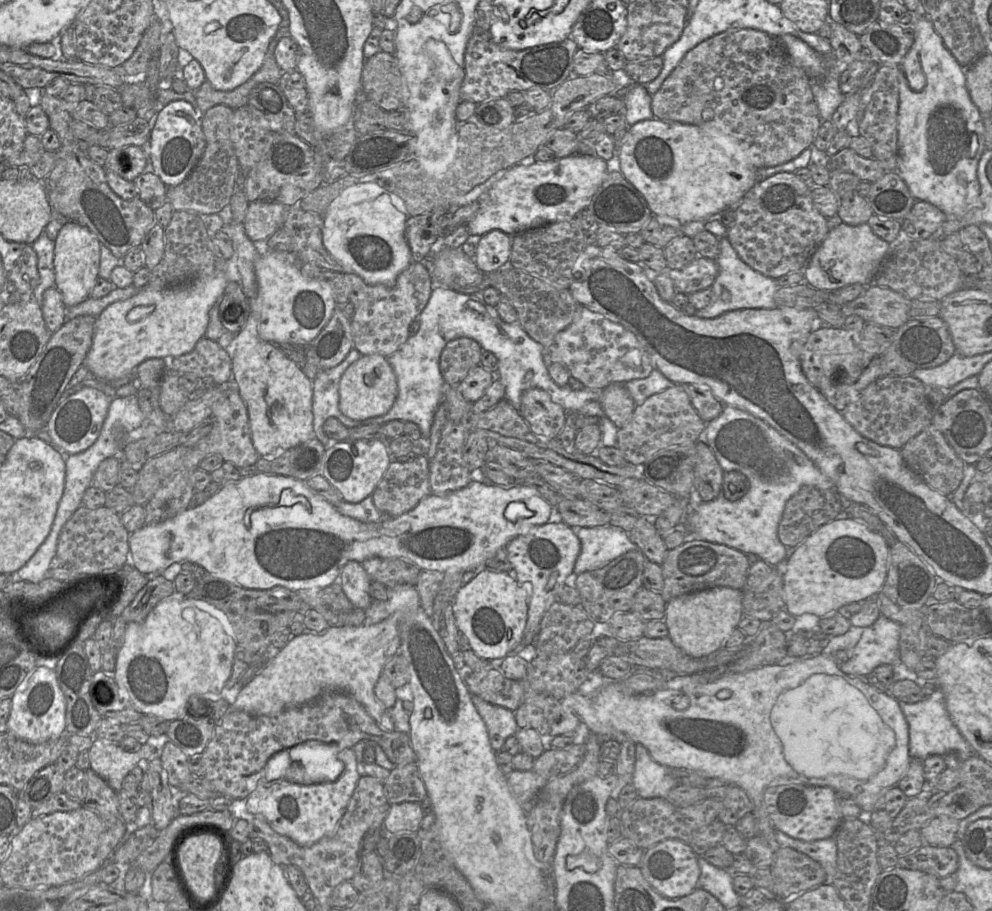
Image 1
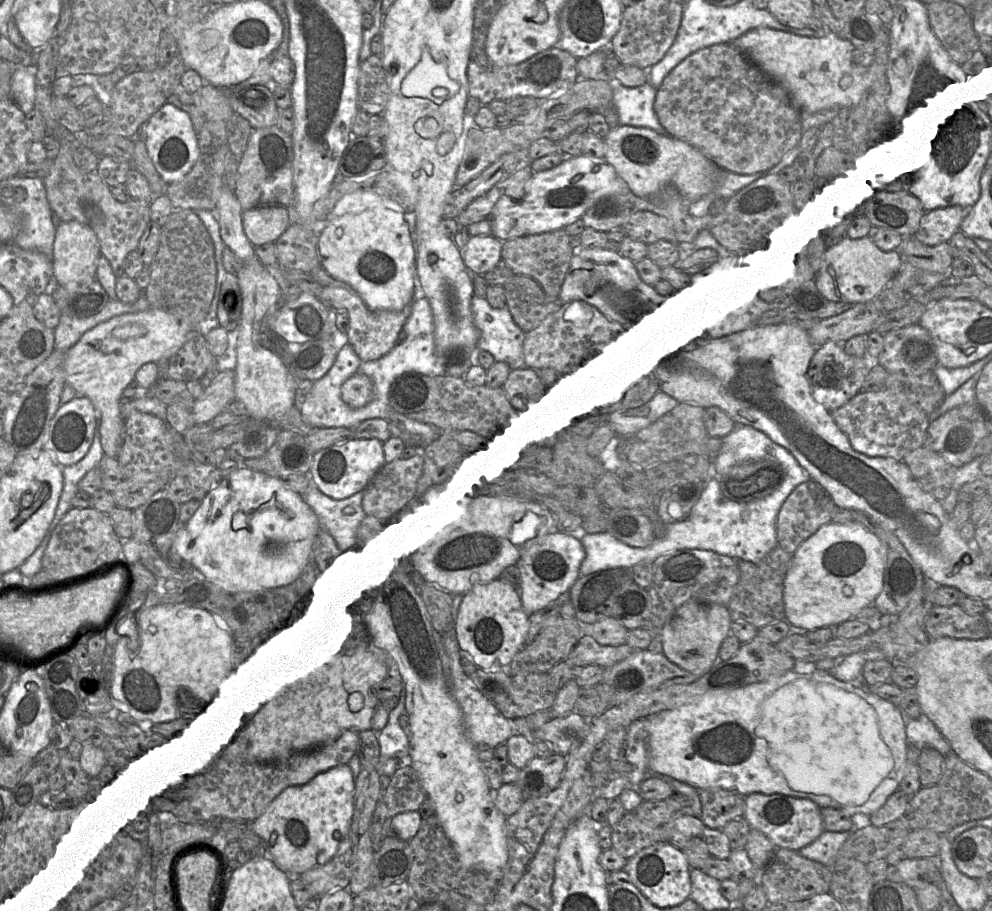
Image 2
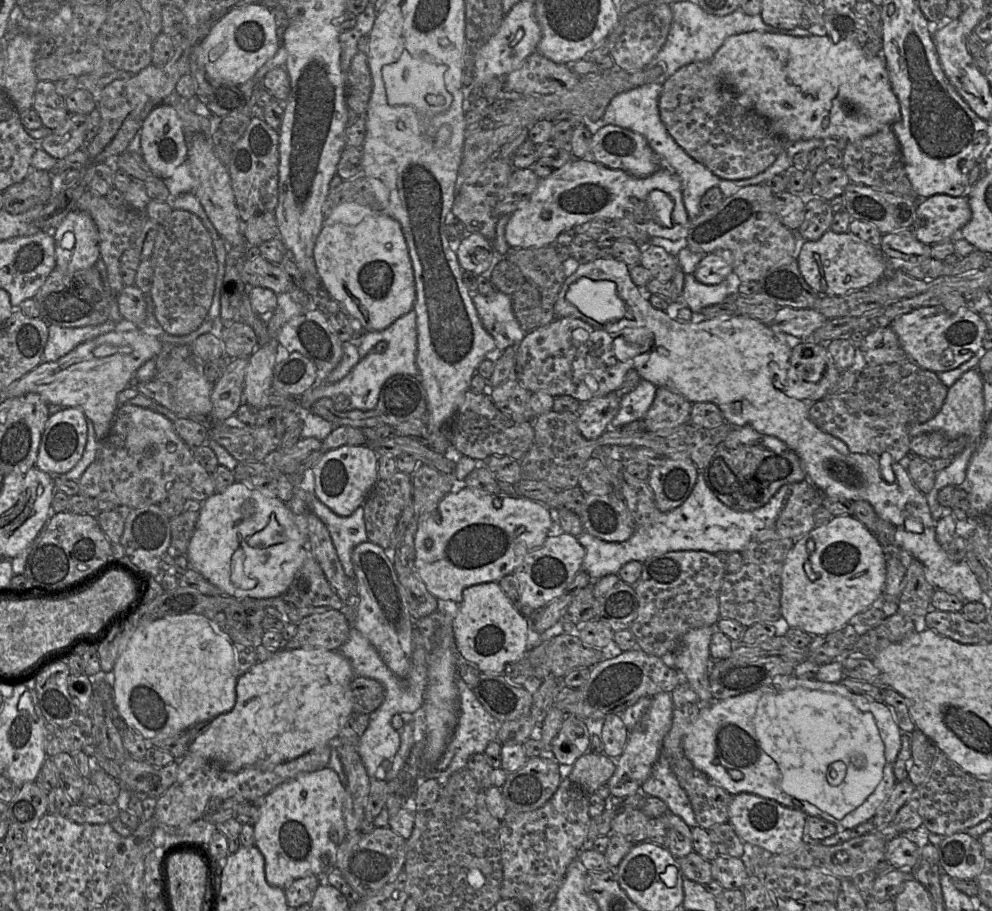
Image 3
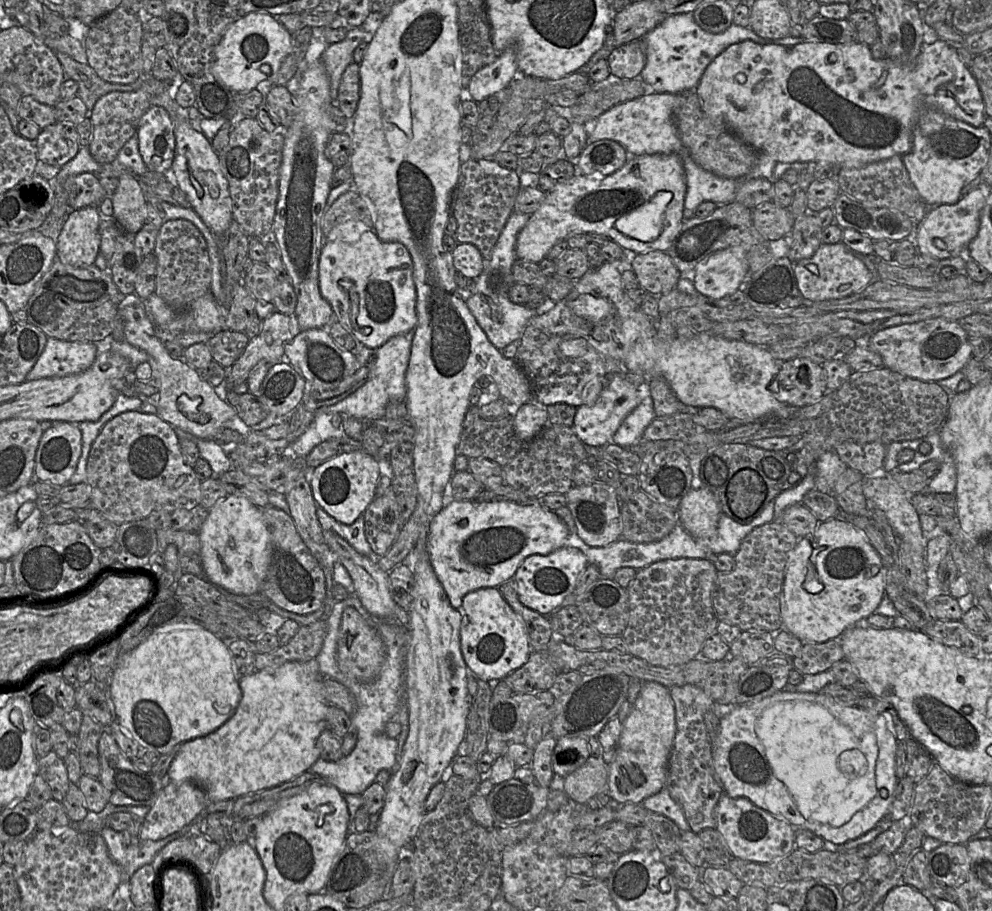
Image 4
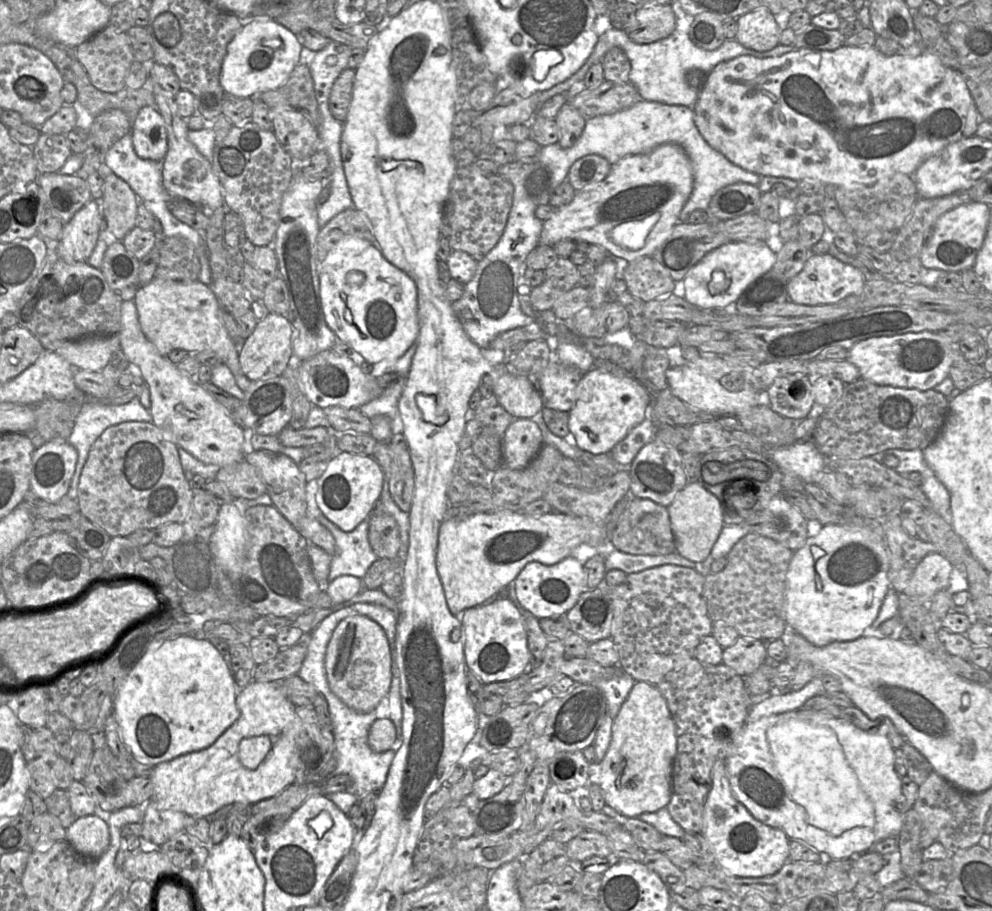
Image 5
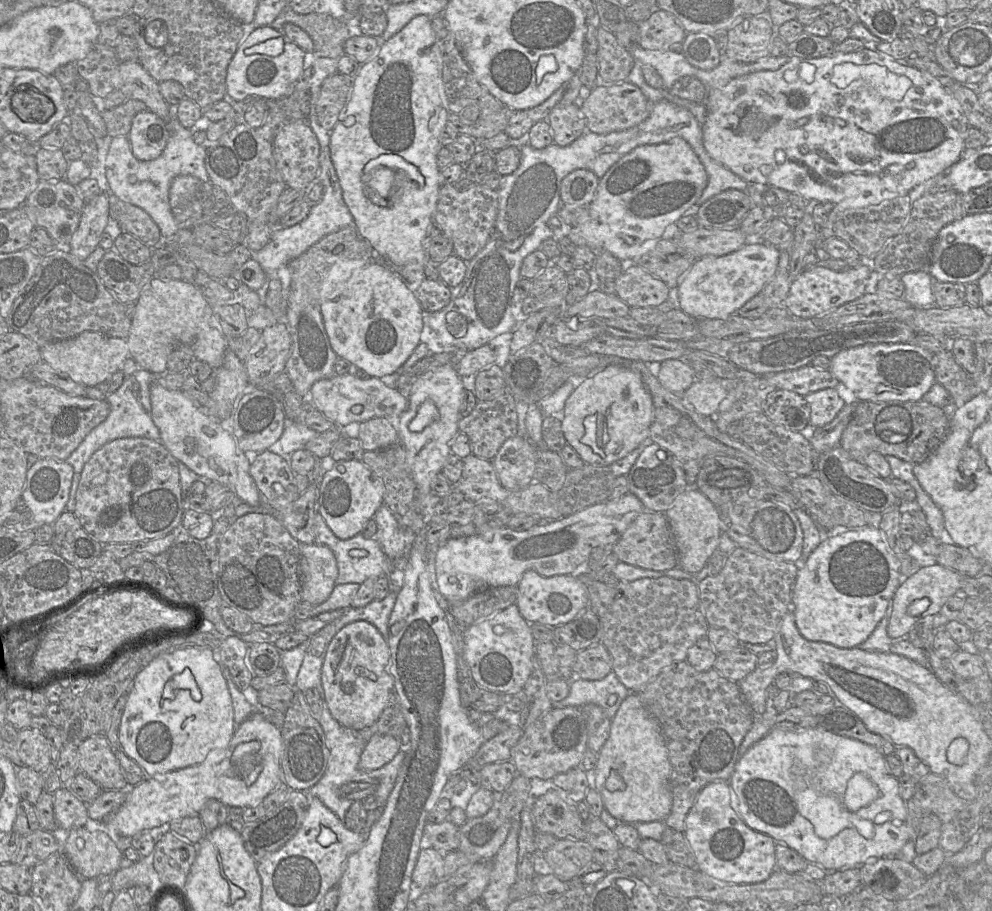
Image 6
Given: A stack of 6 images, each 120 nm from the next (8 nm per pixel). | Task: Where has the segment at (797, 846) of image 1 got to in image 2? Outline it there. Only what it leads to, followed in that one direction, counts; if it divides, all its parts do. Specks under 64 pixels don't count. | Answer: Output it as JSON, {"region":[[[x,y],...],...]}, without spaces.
{"region":[[[824,831],[814,842],[802,848],[798,853],[831,869],[840,848],[850,834],[850,831]]]}

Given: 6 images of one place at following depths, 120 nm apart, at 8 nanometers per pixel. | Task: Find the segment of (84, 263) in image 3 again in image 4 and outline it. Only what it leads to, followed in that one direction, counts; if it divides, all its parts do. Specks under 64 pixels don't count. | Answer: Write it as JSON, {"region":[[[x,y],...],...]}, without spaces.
{"region":[[[98,206],[71,210],[56,241],[56,258],[71,266],[94,264],[100,252],[100,222]]]}

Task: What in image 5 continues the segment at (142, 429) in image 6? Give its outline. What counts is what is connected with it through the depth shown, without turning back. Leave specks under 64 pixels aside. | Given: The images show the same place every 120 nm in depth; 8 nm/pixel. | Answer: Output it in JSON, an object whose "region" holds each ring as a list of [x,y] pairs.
{"region":[[[87,397],[86,402],[82,405],[80,412],[75,420],[72,433],[67,439],[68,443],[76,449],[78,454],[75,472],[67,492],[68,497],[72,499],[77,498],[77,490],[82,468],[88,457],[89,450],[98,436],[110,426],[130,421],[152,422],[152,417],[149,410],[141,405],[137,397],[121,405],[107,405],[102,403],[99,399]]]}

